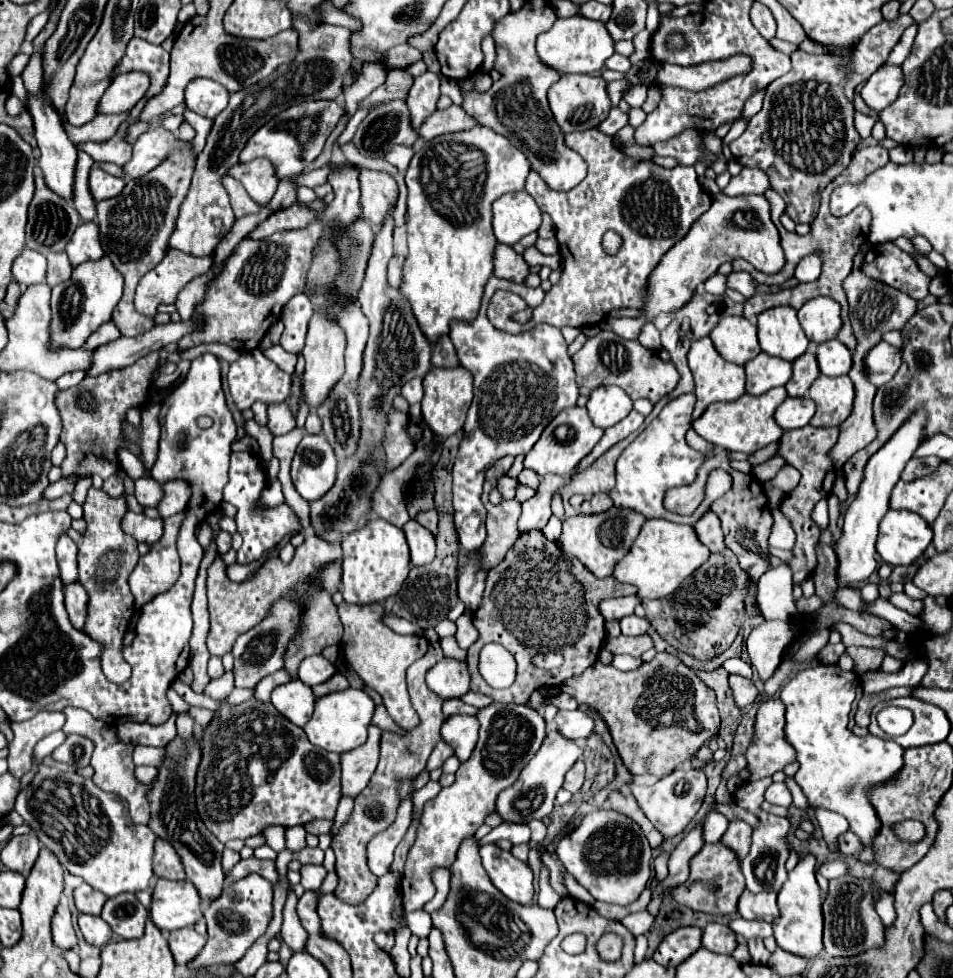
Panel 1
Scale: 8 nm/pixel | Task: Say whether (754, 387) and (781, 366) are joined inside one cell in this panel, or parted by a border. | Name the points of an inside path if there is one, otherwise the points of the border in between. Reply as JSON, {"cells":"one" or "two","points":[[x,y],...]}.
{"cells":"one","points":[[768,382]]}

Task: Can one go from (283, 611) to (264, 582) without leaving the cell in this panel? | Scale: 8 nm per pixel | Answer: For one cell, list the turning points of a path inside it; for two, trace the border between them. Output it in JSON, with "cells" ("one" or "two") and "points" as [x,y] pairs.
{"cells":"two","points":[[265,619],[271,614],[271,609],[282,598],[290,598],[290,600],[295,600],[296,604],[298,604],[298,606],[300,607],[300,622]]}

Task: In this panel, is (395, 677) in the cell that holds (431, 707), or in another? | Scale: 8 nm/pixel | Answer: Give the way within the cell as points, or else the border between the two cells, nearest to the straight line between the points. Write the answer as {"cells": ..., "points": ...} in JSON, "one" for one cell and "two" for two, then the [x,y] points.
{"cells":"two","points":[[403,729],[412,729],[420,723],[418,713],[411,703],[409,690],[406,686],[406,672],[417,659],[425,655],[430,644]]}

